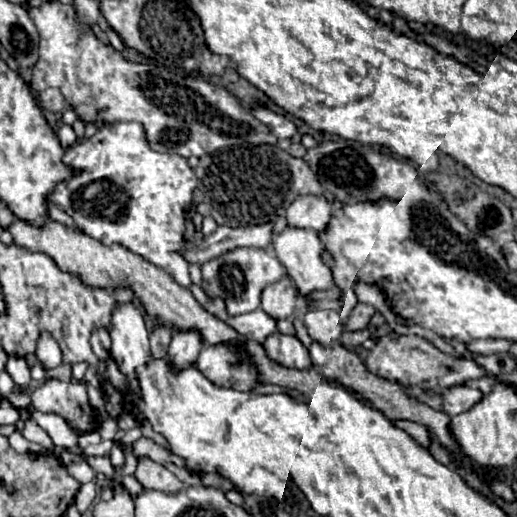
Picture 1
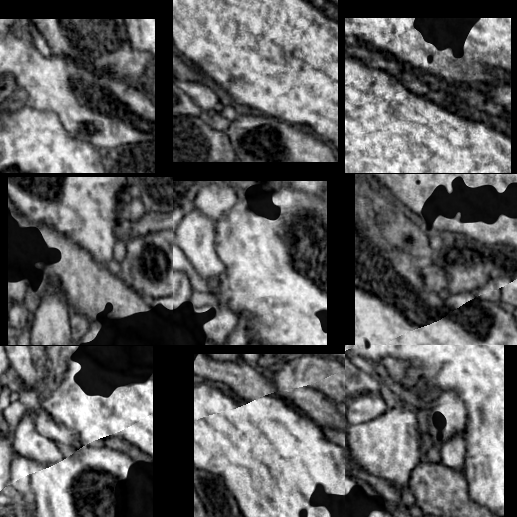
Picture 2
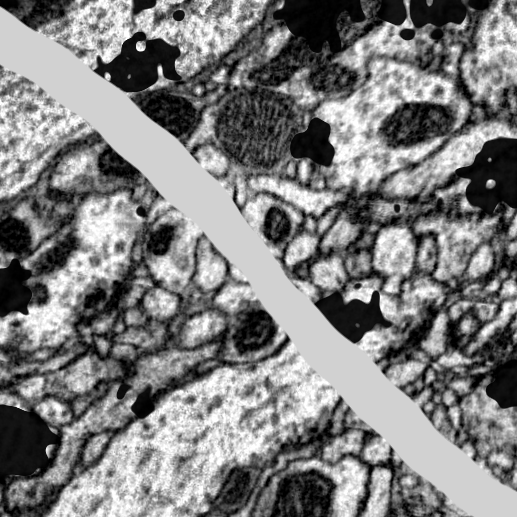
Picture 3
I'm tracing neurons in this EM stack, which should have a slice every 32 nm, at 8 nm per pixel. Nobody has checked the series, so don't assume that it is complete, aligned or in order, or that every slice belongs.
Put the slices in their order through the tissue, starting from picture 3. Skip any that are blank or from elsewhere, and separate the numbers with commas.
3, 1, 2

